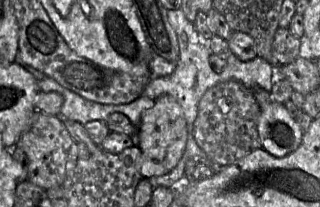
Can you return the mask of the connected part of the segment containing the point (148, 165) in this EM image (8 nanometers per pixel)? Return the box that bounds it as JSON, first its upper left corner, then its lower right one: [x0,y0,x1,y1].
[138,95,187,178]

